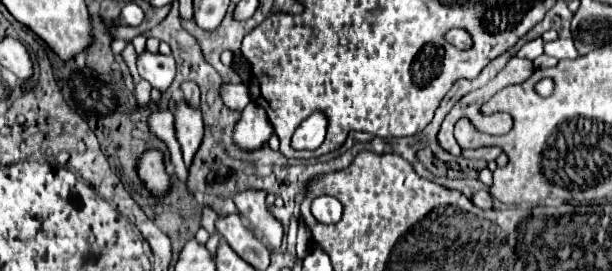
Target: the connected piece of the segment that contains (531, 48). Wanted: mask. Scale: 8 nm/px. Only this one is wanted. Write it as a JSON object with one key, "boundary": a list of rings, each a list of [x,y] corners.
{"boundary":[[[534,39],[534,41],[524,43],[524,45],[522,45],[522,49],[516,53],[516,57],[534,61],[534,59],[536,59],[536,57],[540,57],[542,53],[544,53],[544,41],[542,41],[542,39]]]}

